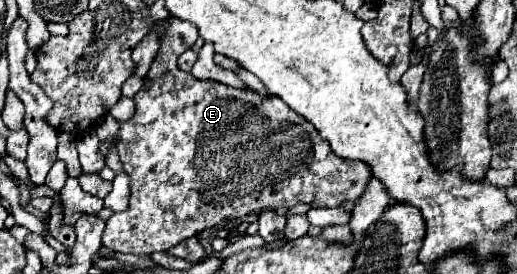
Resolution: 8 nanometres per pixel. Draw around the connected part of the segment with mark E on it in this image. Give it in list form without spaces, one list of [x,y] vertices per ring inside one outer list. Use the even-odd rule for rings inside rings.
[[[170,18],[154,26],[154,30],[162,34],[162,46],[142,90],[134,96],[134,118],[120,124],[120,132],[112,144],[118,148],[124,172],[132,178],[132,196],[128,210],[112,214],[106,222],[102,244],[108,250],[140,256],[160,250],[166,252],[202,230],[214,228],[224,220],[244,218],[250,212],[260,212],[264,208],[280,210],[300,202],[312,204],[314,208],[334,208],[346,200],[356,202],[364,194],[372,178],[370,168],[356,160],[338,158],[318,130],[300,114],[292,112],[280,98],[264,98],[254,90],[238,90],[220,82],[196,80],[190,72],[182,72],[176,62],[198,38],[198,28],[194,28],[194,24]]]

